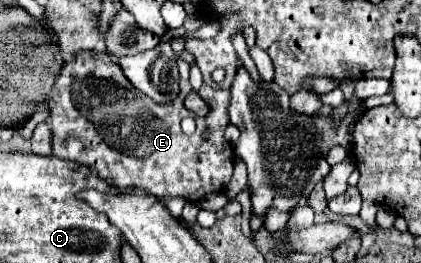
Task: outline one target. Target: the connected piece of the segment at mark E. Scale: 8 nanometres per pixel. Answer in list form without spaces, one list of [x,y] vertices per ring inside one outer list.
[[[80,52],[74,56],[74,62],[64,64],[62,72],[56,76],[56,84],[50,94],[50,128],[52,128],[52,150],[54,156],[80,162],[96,170],[102,178],[110,180],[118,188],[126,188],[128,184],[136,184],[154,196],[180,196],[188,202],[198,202],[206,194],[222,192],[234,170],[234,146],[226,142],[224,128],[228,126],[228,100],[230,90],[212,90],[208,86],[200,88],[200,96],[210,104],[208,118],[196,118],[196,132],[186,136],[180,128],[180,120],[192,116],[190,110],[184,108],[184,98],[190,92],[188,72],[190,66],[184,60],[178,60],[180,70],[180,92],[172,104],[154,104],[148,96],[136,90],[132,84],[120,84],[120,78],[126,78],[116,64],[116,60],[106,52]]]

